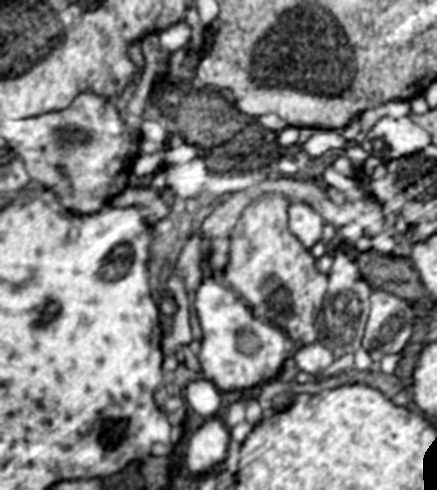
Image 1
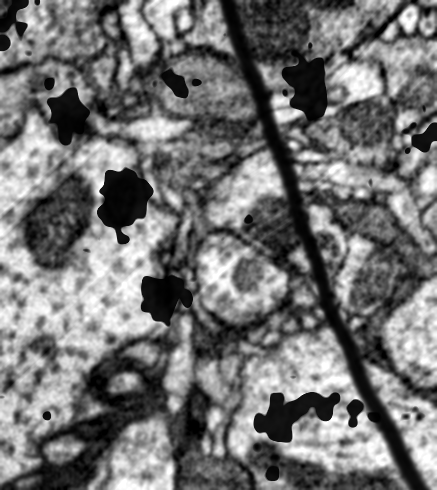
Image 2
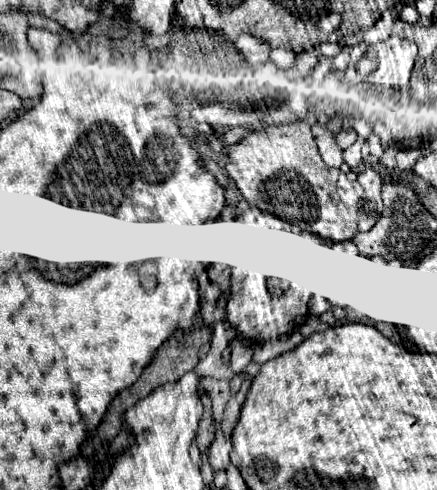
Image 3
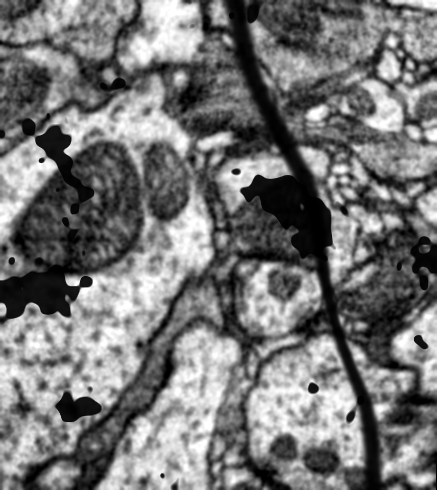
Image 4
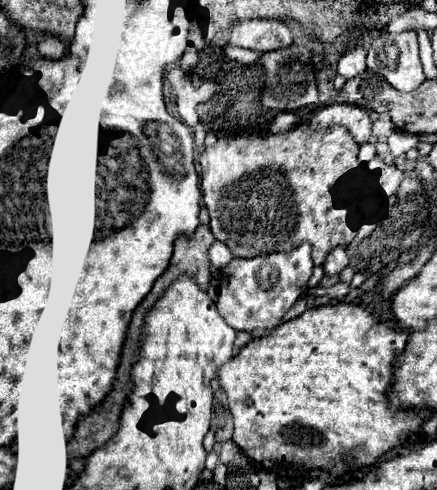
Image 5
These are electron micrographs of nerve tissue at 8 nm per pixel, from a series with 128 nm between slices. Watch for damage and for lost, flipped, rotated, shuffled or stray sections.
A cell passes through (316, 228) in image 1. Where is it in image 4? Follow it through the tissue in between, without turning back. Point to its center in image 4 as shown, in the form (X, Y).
(311, 158)

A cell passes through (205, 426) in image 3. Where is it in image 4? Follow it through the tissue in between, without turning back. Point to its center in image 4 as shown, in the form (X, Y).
(219, 447)

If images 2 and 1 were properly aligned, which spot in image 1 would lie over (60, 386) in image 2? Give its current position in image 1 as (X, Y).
(51, 432)

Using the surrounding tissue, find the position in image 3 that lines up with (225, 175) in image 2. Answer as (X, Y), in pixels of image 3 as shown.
(256, 151)

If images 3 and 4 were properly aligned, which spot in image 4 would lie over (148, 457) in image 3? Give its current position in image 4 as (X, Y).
(156, 459)

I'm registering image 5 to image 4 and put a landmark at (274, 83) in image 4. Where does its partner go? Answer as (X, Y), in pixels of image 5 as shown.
(303, 47)

